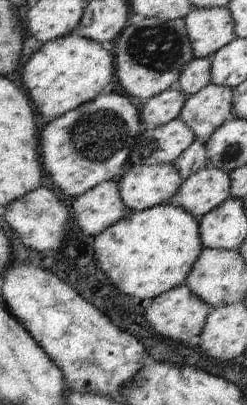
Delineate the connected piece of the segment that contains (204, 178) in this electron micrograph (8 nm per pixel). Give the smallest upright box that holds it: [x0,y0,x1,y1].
[169,166,231,218]

